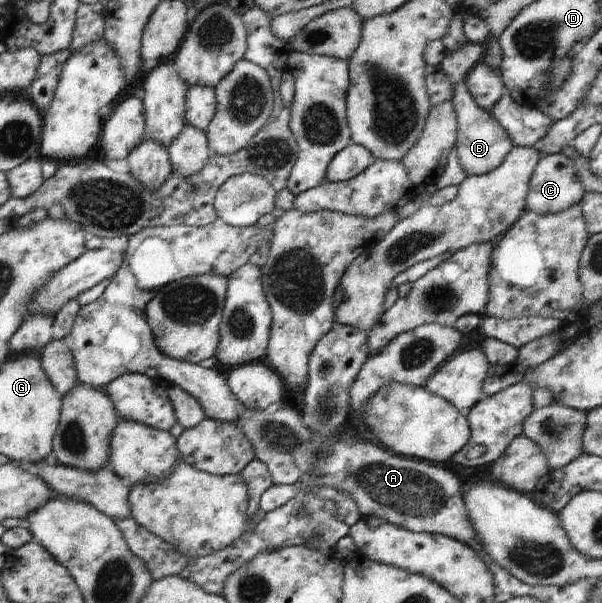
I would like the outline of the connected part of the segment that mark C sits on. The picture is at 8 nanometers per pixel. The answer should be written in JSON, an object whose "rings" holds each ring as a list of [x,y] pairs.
{"rings":[[[560,153],[546,155],[538,160],[534,173],[529,179],[529,188],[526,197],[526,211],[539,213],[540,215],[555,214],[570,209],[582,199],[586,189],[582,187],[574,163],[568,156]]]}

